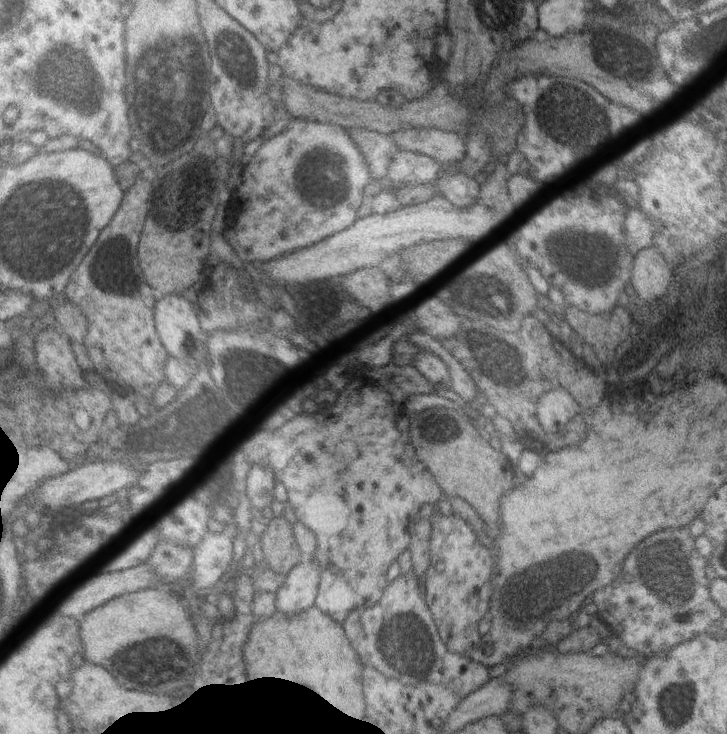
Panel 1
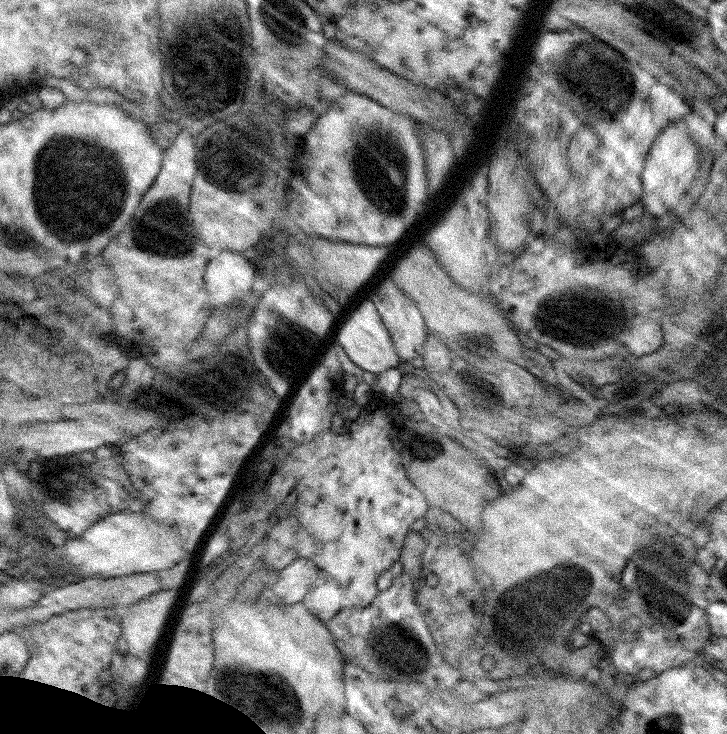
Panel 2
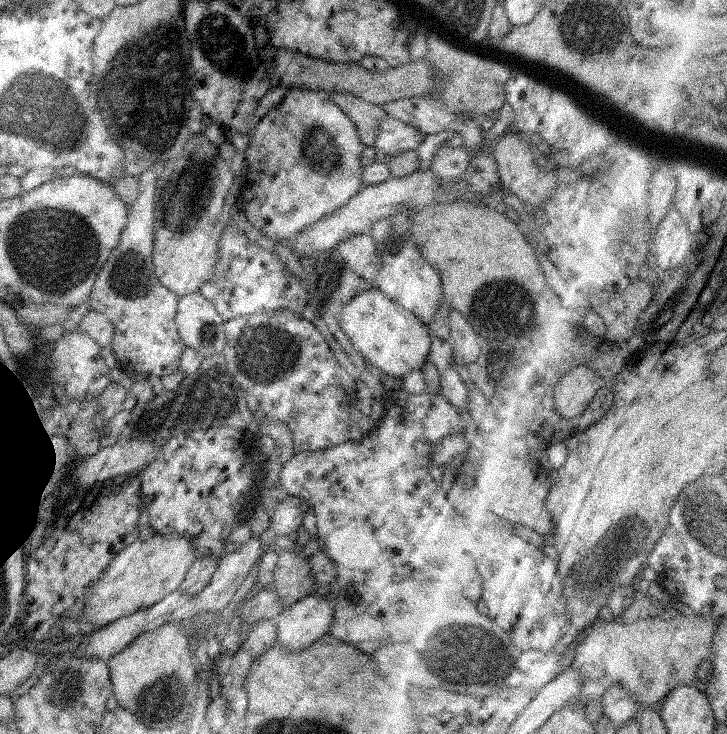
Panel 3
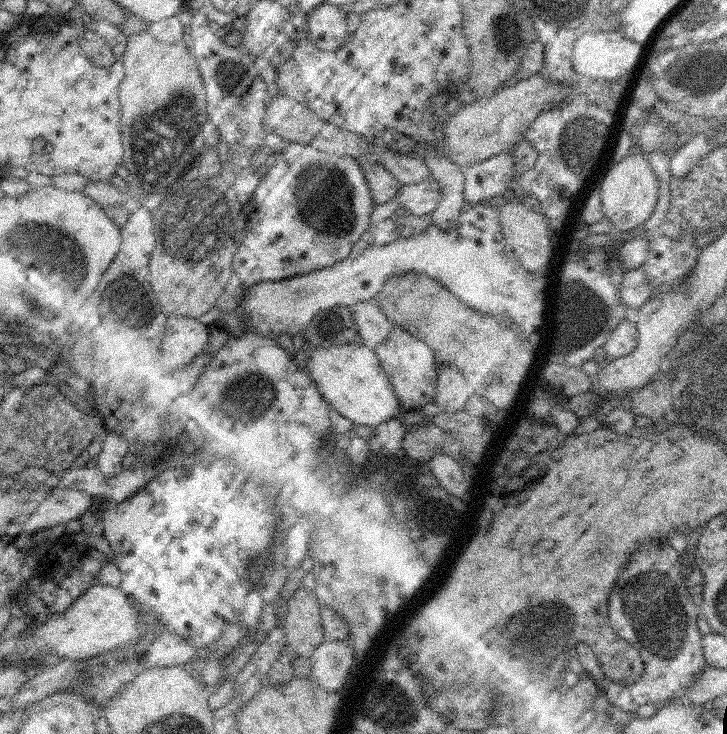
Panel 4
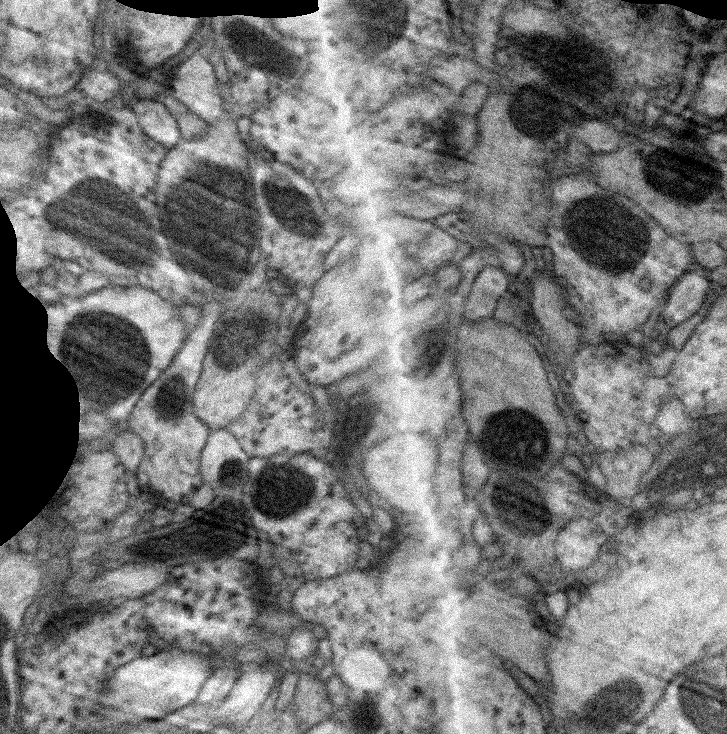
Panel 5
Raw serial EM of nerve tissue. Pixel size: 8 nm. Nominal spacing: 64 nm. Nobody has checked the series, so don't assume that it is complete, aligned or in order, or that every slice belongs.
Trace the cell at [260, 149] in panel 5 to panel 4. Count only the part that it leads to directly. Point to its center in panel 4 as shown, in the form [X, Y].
[266, 33]

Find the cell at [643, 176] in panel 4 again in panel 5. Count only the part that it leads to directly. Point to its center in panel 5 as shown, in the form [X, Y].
[689, 296]

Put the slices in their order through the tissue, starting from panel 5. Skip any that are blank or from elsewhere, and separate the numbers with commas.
5, 3, 1, 2, 4

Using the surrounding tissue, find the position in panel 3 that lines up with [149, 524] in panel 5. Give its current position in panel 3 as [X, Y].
[138, 397]

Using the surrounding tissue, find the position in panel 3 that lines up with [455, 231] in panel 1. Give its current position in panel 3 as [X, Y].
[444, 198]

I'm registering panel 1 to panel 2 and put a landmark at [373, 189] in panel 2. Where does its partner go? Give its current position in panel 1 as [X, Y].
[313, 193]

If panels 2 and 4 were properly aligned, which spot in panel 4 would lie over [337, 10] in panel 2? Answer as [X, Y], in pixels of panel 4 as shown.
[280, 66]

